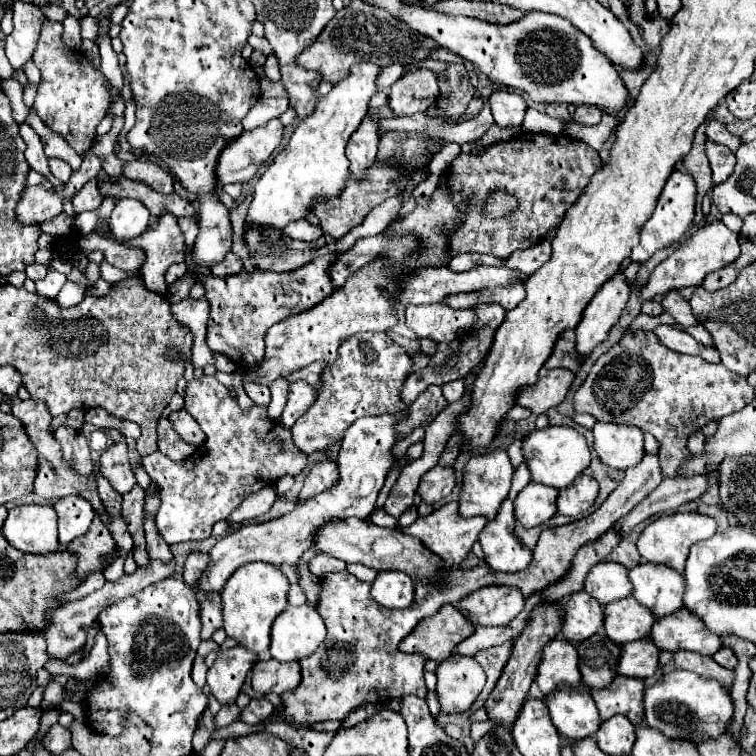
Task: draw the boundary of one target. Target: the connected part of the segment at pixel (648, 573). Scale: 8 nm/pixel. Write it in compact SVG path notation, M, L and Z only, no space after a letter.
M639 563L629 571L629 579L633 583L631 595L655 617L671 615L683 607L685 579L667 565Z

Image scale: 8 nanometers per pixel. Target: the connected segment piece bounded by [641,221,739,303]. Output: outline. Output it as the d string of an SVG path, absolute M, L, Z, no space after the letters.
M711 221L707 225L703 225L701 229L697 229L691 239L681 245L673 255L669 255L663 263L659 263L647 285L641 289L641 301L653 301L655 295L665 295L673 289L681 289L681 287L699 287L705 279L707 273L717 271L729 263L733 263L739 255L739 243L737 243L737 233L729 231L721 221Z

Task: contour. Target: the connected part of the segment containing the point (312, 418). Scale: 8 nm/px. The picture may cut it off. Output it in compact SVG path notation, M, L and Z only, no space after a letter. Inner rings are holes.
M357 333L347 337L339 347L339 359L329 363L325 373L321 375L323 389L317 401L309 407L309 411L293 425L293 443L301 453L315 453L323 451L335 441L343 439L345 429L359 419L361 415L381 415L381 413L409 413L409 421L401 425L399 437L407 437L413 427L423 425L425 421L433 419L445 405L447 399L443 397L441 387L431 385L413 401L413 405L401 405L399 391L411 369L411 357L405 353L403 347L395 345L387 333Z

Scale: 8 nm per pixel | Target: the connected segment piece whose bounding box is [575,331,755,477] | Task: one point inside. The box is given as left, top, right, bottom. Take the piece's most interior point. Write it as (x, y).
(638, 381)

